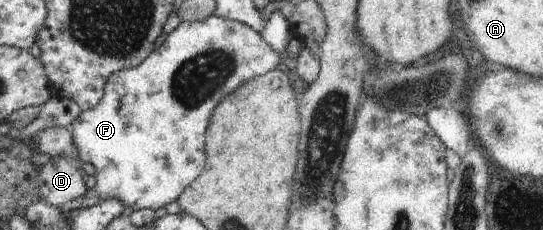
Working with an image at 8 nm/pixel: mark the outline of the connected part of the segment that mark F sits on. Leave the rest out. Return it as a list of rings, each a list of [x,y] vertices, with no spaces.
[[[210,16],[202,21],[182,21],[181,24],[171,33],[168,34],[164,44],[158,46],[155,50],[142,62],[137,65],[136,68],[125,69],[115,74],[112,74],[106,82],[104,88],[104,96],[94,108],[86,110],[86,112],[80,112],[80,116],[75,120],[71,126],[67,128],[72,134],[72,140],[78,148],[78,156],[83,162],[92,164],[96,169],[96,186],[91,190],[87,190],[85,194],[84,206],[92,207],[104,200],[115,199],[120,200],[121,204],[124,204],[125,208],[132,208],[133,211],[140,211],[143,209],[151,209],[157,211],[159,208],[166,207],[171,202],[176,202],[182,195],[182,192],[190,184],[196,181],[196,178],[204,172],[206,167],[206,148],[205,148],[205,136],[210,124],[210,116],[214,112],[214,108],[220,104],[220,100],[224,100],[230,92],[240,88],[242,84],[246,84],[248,80],[256,78],[258,76],[267,74],[268,72],[275,70],[277,67],[282,66],[281,56],[276,53],[270,45],[268,45],[263,39],[260,33],[255,32],[247,25],[241,24],[230,19],[224,19],[218,16]]]

